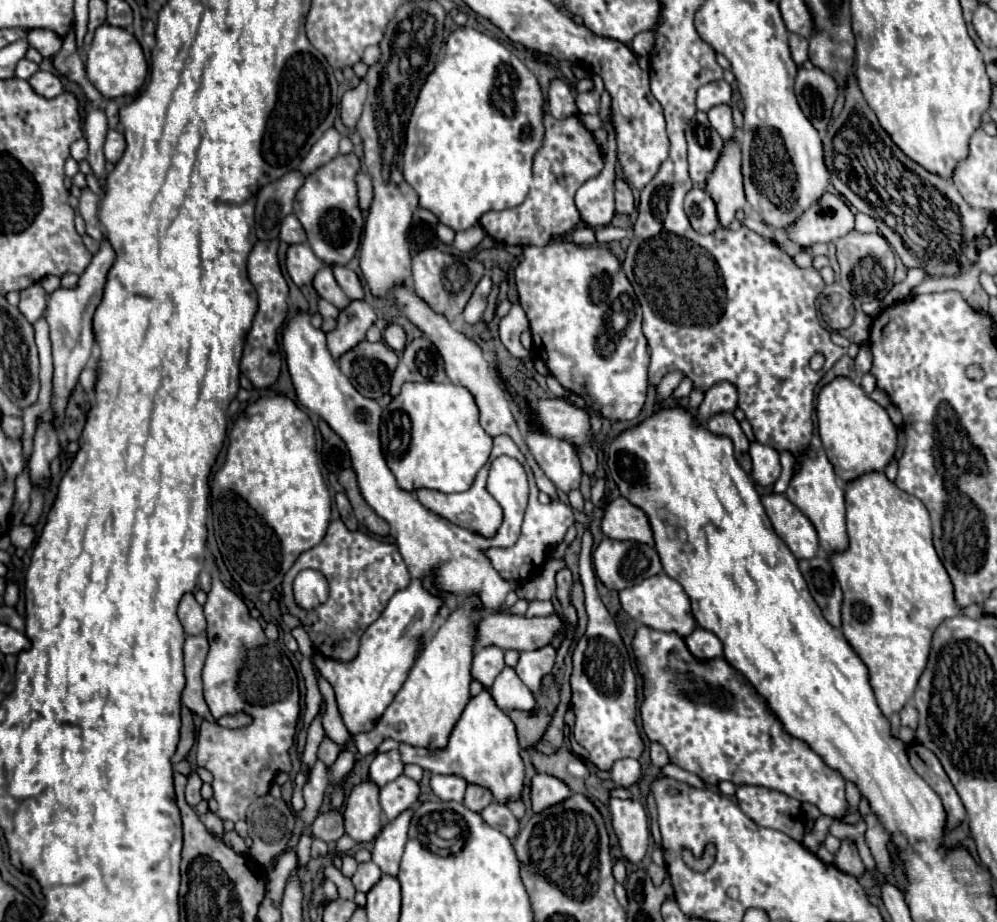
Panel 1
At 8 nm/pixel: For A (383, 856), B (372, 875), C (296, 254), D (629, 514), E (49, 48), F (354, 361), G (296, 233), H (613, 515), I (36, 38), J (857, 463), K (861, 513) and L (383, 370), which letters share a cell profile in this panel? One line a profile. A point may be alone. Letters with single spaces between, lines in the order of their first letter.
A
B
C
D H
E I
F L
G
J
K

